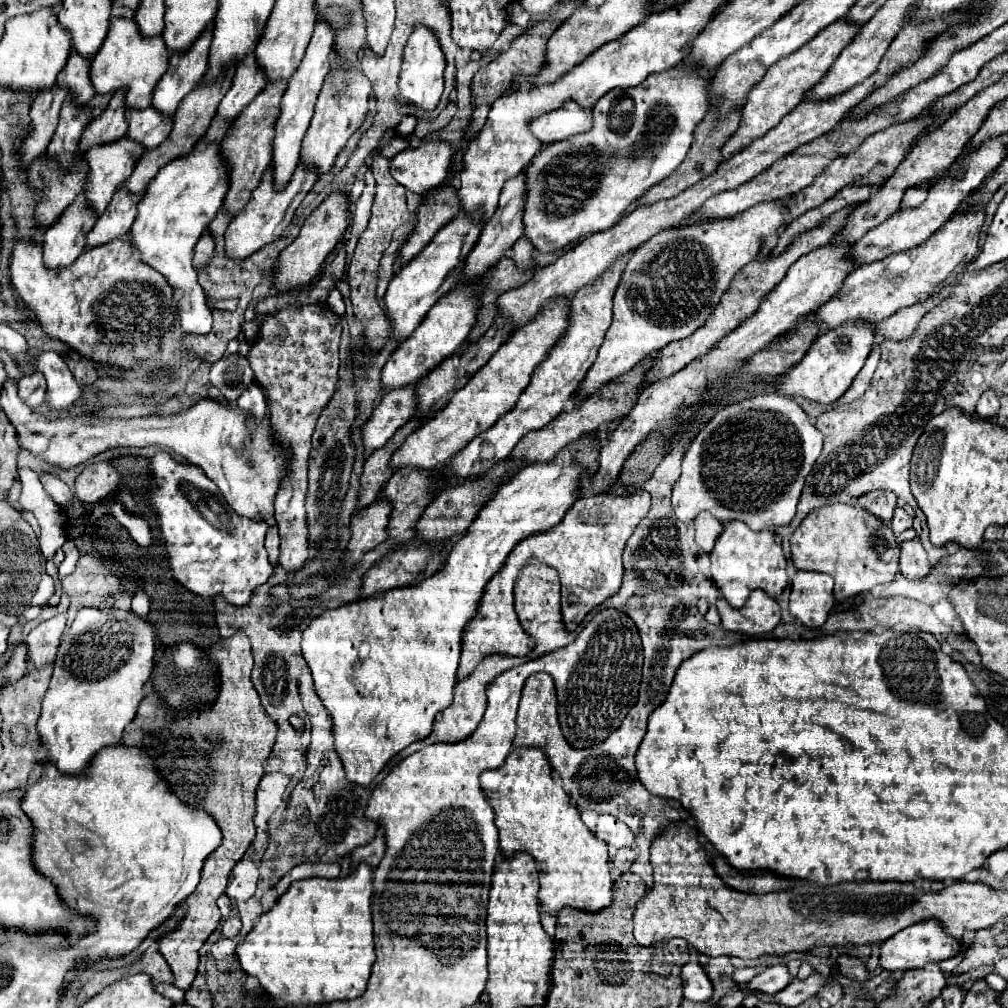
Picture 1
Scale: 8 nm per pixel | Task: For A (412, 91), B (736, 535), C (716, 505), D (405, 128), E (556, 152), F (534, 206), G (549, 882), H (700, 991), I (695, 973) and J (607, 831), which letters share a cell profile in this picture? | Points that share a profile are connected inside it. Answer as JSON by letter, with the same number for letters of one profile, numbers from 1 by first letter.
{"A":1,"B":2,"C":3,"D":4,"E":5,"F":5,"G":6,"H":7,"I":7,"J":8}

